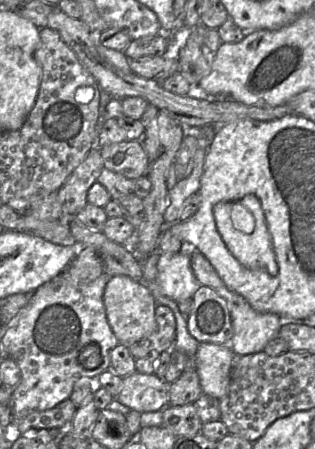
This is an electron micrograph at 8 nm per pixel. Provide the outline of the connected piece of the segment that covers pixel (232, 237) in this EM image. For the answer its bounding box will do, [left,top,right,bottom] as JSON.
[214,194,278,276]

